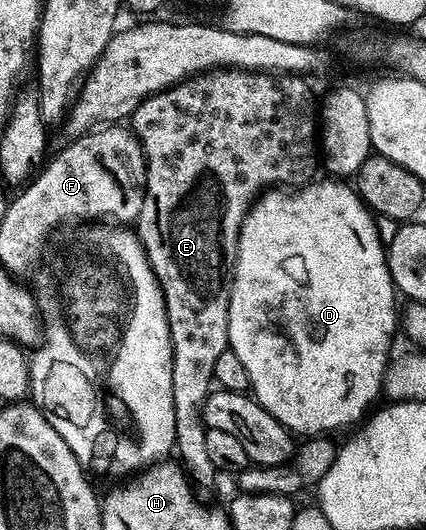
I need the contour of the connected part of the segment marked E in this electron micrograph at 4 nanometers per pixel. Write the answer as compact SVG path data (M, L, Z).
M215 69L209 73L195 75L169 87L166 91L157 91L140 104L128 123L142 146L146 158L146 196L142 202L142 211L136 220L136 234L142 243L144 253L150 262L156 281L162 286L162 296L166 302L166 315L170 319L170 340L174 350L172 361L172 405L176 413L176 437L174 451L187 476L195 488L210 487L216 478L216 472L208 454L206 422L202 420L202 406L210 396L214 383L216 360L220 353L228 350L228 305L230 304L230 283L234 279L234 266L238 256L238 238L242 233L242 222L249 214L256 200L267 189L301 189L315 178L320 171L320 107L314 103L314 91L307 80L300 75L275 75L260 71L235 71L233 69Z

